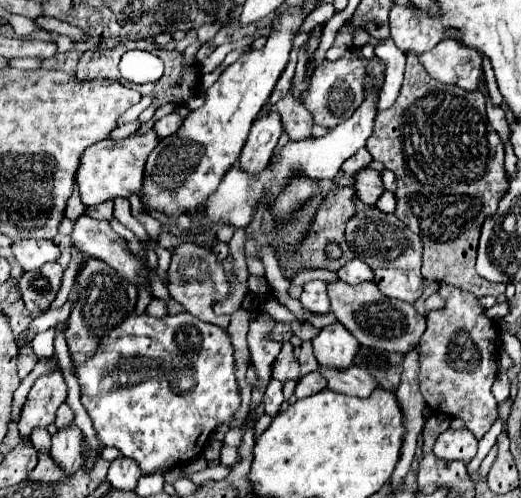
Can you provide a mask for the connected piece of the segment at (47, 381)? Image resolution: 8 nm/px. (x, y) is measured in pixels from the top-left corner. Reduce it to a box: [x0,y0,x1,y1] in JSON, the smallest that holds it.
[19,357,67,437]

